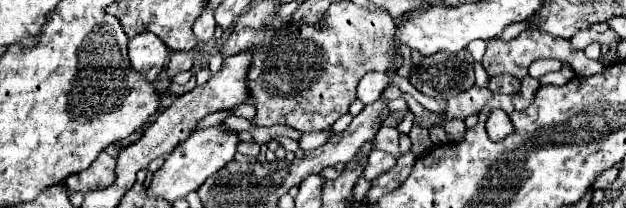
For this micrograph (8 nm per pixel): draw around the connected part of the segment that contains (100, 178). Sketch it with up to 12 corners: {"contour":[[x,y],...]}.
{"contour":[[108,153],[80,175],[70,175],[70,191],[104,189],[116,181],[116,159]]}

